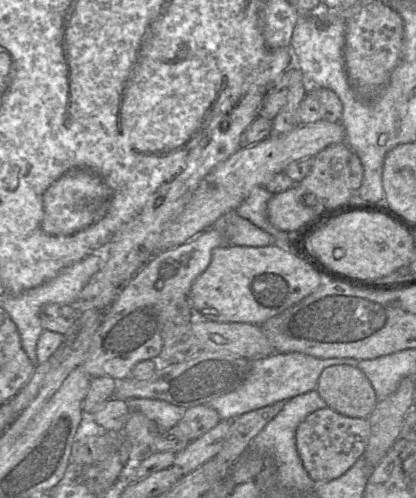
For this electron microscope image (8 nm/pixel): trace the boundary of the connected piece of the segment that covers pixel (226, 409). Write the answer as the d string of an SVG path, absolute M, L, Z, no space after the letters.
M300 352L274 353L251 361L250 376L239 388L206 404L216 410L221 420L233 420L244 413L316 390L319 377L326 367L333 365L357 367L360 362L354 358L321 359Z

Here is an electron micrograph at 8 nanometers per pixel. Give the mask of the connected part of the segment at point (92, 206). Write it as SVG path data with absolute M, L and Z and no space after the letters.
M72 170L56 179L44 192L41 228L50 235L72 235L98 221L111 198L110 188L88 170Z

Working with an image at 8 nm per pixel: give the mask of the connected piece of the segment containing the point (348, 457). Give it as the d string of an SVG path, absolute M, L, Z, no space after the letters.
M330 407L309 414L296 429L296 448L304 468L317 482L327 482L343 475L363 456L370 436L368 418L348 417Z

